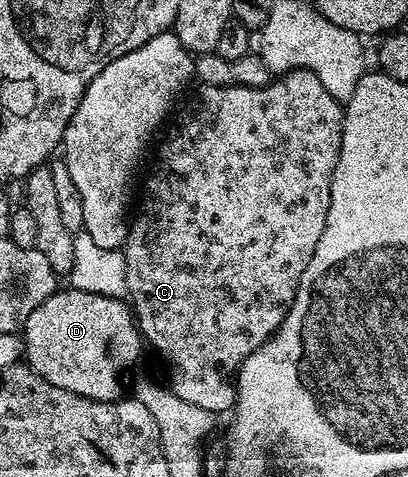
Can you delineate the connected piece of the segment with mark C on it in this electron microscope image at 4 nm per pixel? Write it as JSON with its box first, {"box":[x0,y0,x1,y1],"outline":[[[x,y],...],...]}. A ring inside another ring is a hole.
{"box":[122,67,344,413],"outline":[[[298,67],[294,71],[285,71],[279,77],[273,78],[264,87],[215,87],[214,85],[203,85],[199,88],[200,92],[193,97],[188,103],[188,108],[180,115],[180,120],[176,123],[176,132],[165,141],[160,147],[160,152],[156,155],[156,164],[152,167],[152,172],[148,175],[148,184],[144,187],[144,200],[140,203],[140,212],[135,212],[134,218],[131,220],[128,236],[122,248],[124,252],[124,260],[126,261],[126,281],[128,282],[127,298],[130,300],[130,306],[136,316],[137,324],[145,344],[148,343],[154,350],[160,354],[162,362],[168,366],[167,382],[172,388],[172,392],[178,397],[182,397],[184,401],[190,401],[190,405],[198,405],[198,409],[206,409],[213,413],[221,413],[220,411],[231,412],[236,406],[236,376],[242,364],[246,361],[246,357],[250,357],[250,353],[254,353],[266,340],[269,339],[276,330],[282,325],[282,321],[286,317],[286,313],[290,309],[290,305],[296,296],[296,287],[300,284],[302,273],[306,269],[306,265],[310,265],[310,257],[314,257],[314,249],[318,245],[318,237],[322,237],[322,229],[326,229],[326,217],[330,209],[330,197],[332,196],[332,178],[334,177],[334,169],[336,162],[340,156],[340,142],[342,141],[342,133],[344,132],[344,107],[341,100],[335,94],[328,92],[327,82],[324,79],[314,77],[312,71],[307,71],[304,67]]]}

